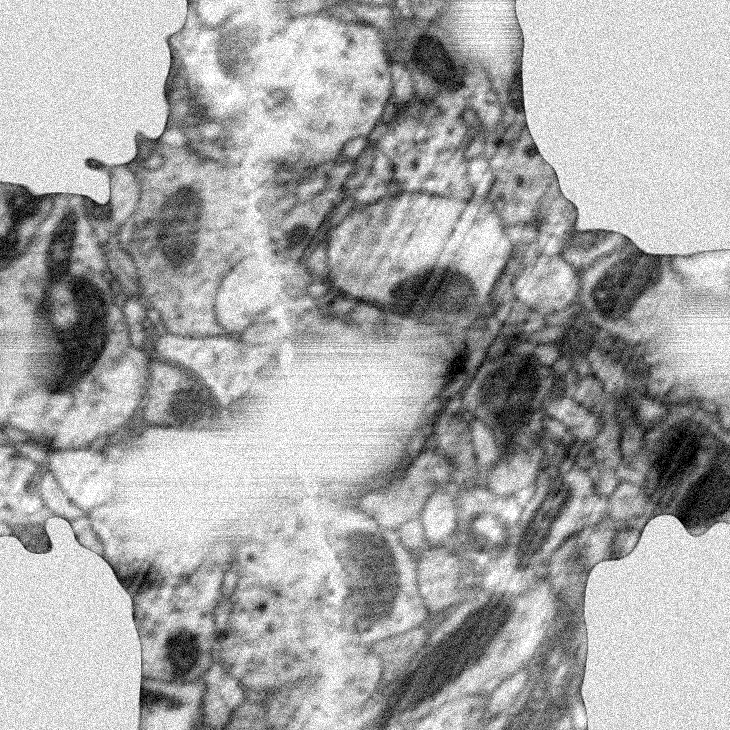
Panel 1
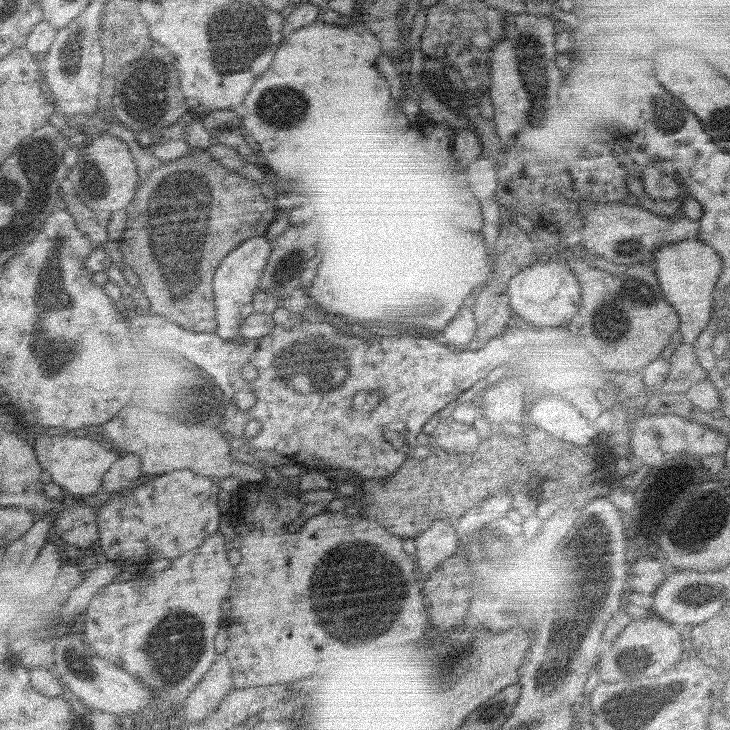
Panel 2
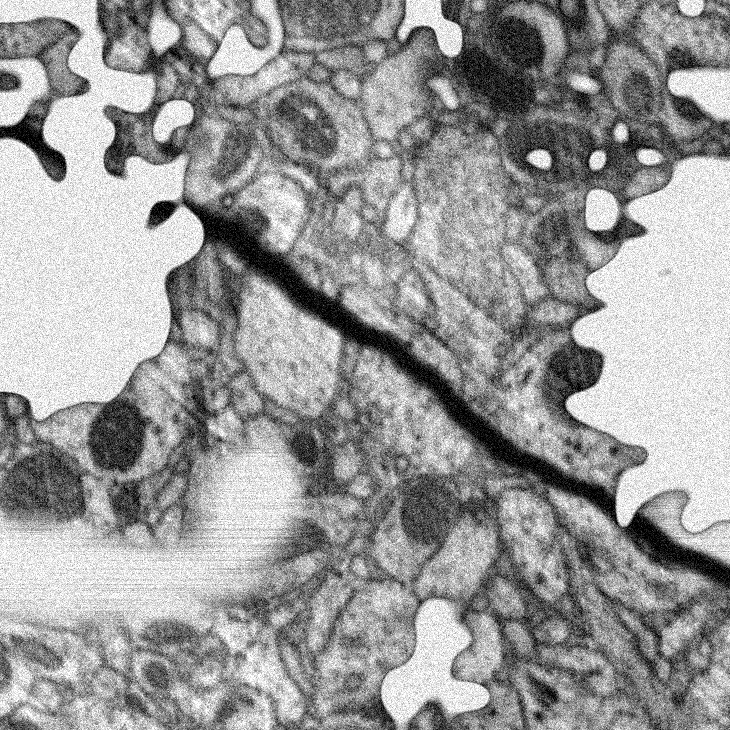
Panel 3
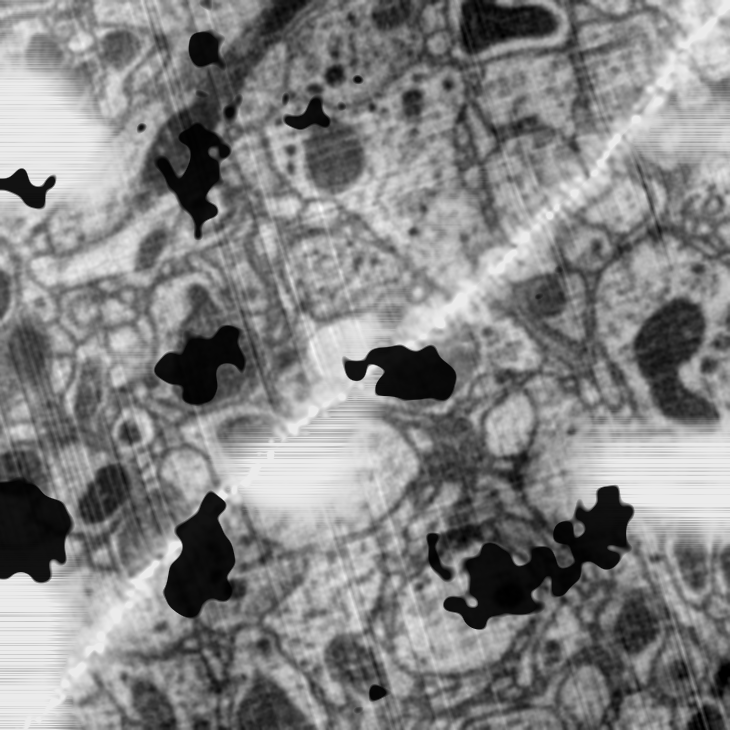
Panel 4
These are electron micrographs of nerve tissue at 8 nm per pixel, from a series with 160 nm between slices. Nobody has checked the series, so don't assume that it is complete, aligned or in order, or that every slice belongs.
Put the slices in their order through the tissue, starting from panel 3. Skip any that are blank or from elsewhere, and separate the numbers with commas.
3, 2, 1, 4

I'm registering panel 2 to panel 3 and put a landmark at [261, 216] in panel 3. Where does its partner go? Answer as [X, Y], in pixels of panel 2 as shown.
[546, 284]

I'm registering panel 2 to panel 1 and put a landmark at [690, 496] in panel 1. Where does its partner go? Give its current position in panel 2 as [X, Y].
[691, 507]

